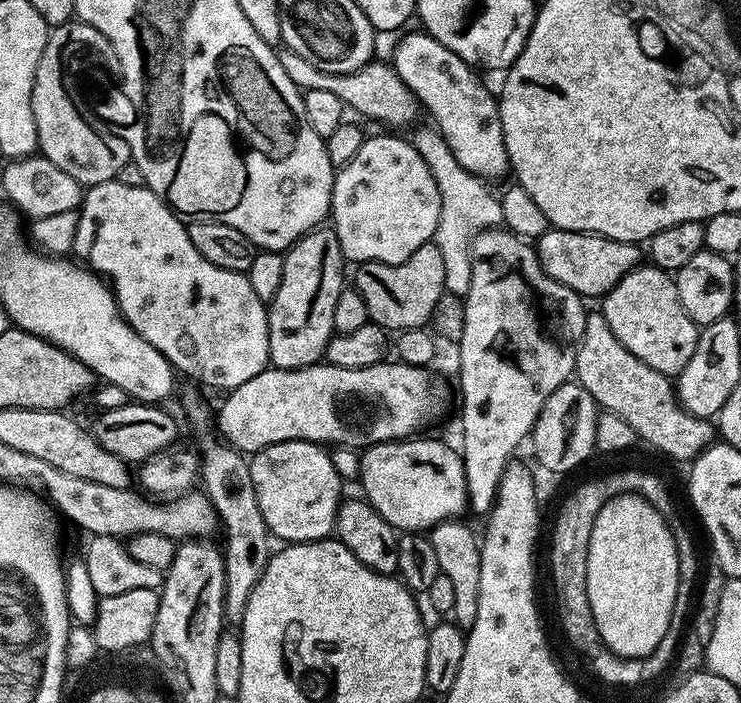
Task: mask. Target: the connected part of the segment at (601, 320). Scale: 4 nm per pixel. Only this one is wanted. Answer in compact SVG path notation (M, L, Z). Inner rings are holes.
M589 311L585 315L574 376L603 411L618 414L618 418L630 422L641 441L653 444L658 451L676 460L691 462L713 443L713 421L688 413L676 398L673 381L630 354L630 350L614 338L614 330L610 330L603 311Z

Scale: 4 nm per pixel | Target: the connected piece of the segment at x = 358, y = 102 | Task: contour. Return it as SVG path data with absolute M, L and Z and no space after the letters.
M281 47L278 52L282 62L282 70L286 70L286 75L290 77L290 82L294 82L301 90L330 90L330 94L338 94L345 106L352 108L360 116L365 116L368 120L377 120L380 124L404 124L407 120L412 120L418 112L416 96L398 78L398 74L392 69L388 62L369 62L353 72L323 72L318 70L318 66L310 66L306 58L294 54L294 50Z

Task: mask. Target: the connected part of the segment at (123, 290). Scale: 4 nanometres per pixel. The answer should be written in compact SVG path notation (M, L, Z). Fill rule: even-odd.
M117 178L110 182L91 185L84 193L84 199L78 209L78 234L74 234L74 246L72 252L81 261L86 262L87 267L99 274L110 285L112 293L116 296L116 305L120 307L120 312L124 316L129 326L136 331L154 350L158 350L167 358L169 364L177 373L185 372L192 380L197 380L200 384L205 384L208 388L224 388L231 390L242 386L242 382L250 382L250 378L257 376L269 367L268 358L268 309L265 301L254 294L254 289L250 287L247 275L234 270L222 270L222 266L214 266L214 262L206 262L198 250L194 250L194 242L190 242L185 221L177 216L160 197L155 196L146 186L135 188L132 184L123 184L123 179Z

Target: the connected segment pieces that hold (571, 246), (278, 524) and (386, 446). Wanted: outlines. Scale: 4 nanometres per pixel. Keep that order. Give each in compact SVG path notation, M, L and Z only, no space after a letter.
M549 227L548 231L535 241L534 247L536 257L546 274L570 286L570 290L577 292L581 298L602 298L623 276L633 272L642 260L641 249L630 242L595 236L593 232L567 232L553 227Z
M287 440L271 444L255 453L248 460L250 478L254 478L254 494L258 494L258 510L266 522L269 533L280 542L288 544L309 544L312 540L327 540L333 535L336 527L336 515L342 503L340 487L342 481L338 470L334 470L329 449L311 444L308 440Z
M391 440L381 444L371 444L360 452L359 487L364 487L363 499L371 504L379 516L393 528L404 534L420 534L431 530L443 520L463 517L468 508L468 491L464 473L463 455L455 447L443 444L440 440Z

